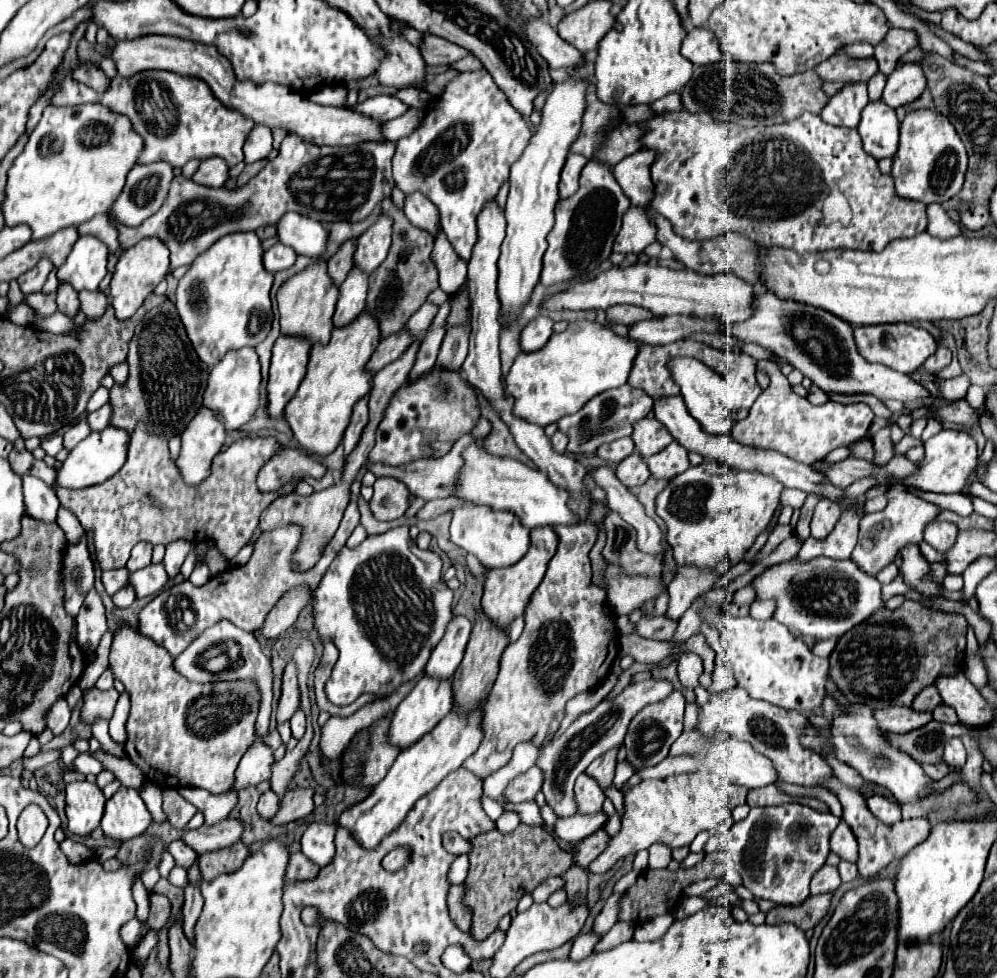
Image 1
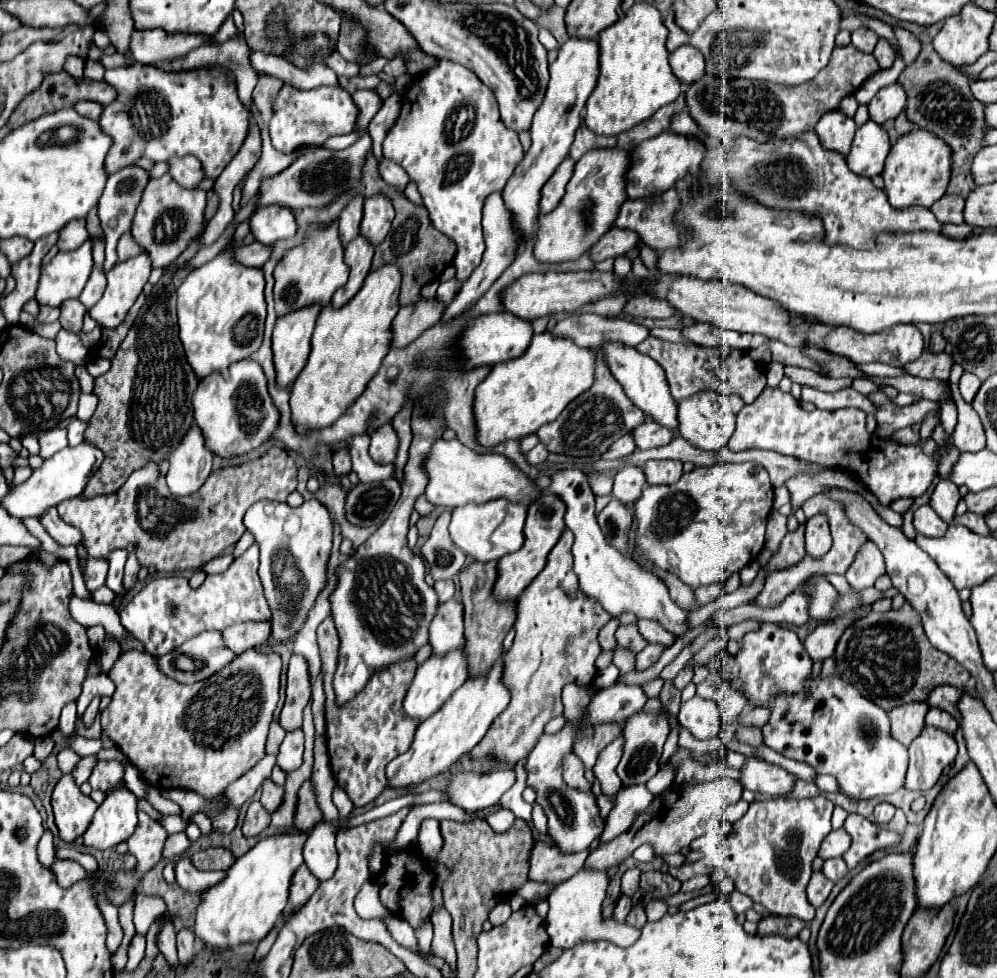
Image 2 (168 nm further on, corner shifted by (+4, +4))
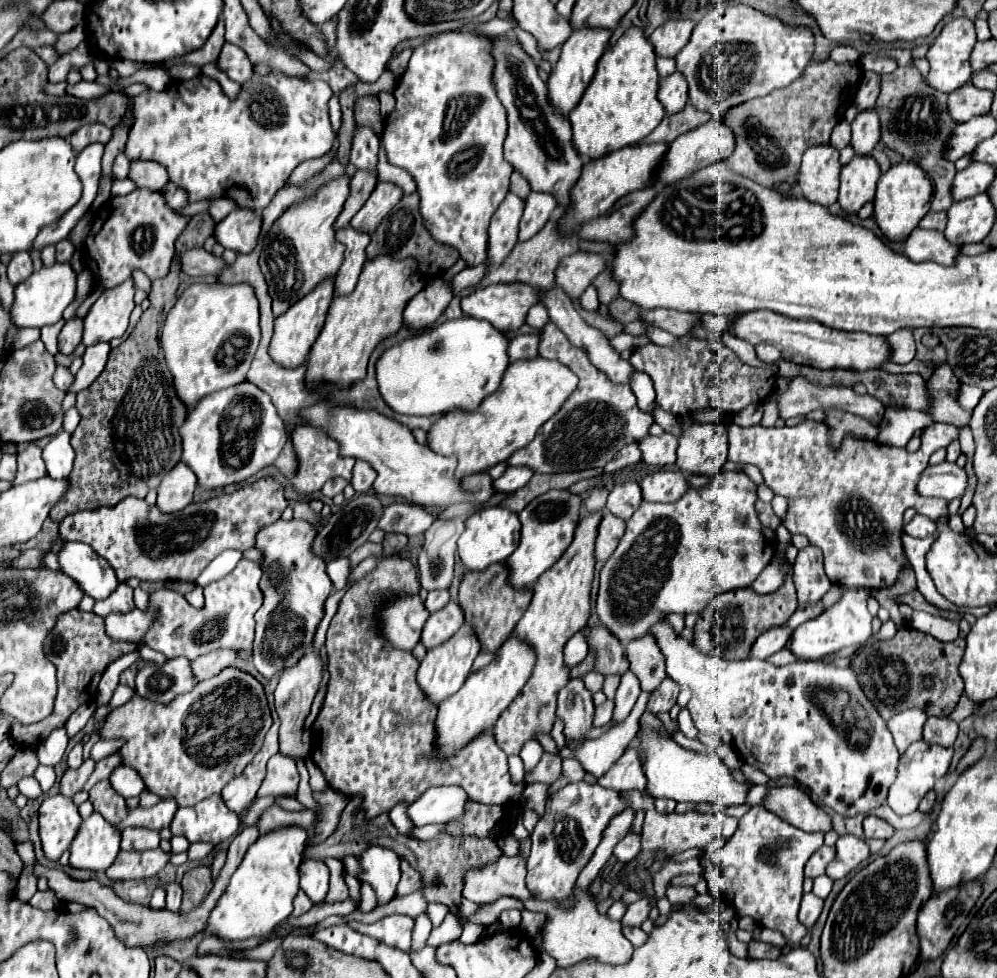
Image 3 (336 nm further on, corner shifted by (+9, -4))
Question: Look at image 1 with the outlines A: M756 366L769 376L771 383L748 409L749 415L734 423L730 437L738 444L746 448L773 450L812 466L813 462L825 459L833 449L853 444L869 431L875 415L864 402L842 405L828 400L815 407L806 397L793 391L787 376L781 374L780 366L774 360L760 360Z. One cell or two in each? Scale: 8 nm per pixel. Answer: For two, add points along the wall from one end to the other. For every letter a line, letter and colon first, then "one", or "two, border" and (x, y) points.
A: one

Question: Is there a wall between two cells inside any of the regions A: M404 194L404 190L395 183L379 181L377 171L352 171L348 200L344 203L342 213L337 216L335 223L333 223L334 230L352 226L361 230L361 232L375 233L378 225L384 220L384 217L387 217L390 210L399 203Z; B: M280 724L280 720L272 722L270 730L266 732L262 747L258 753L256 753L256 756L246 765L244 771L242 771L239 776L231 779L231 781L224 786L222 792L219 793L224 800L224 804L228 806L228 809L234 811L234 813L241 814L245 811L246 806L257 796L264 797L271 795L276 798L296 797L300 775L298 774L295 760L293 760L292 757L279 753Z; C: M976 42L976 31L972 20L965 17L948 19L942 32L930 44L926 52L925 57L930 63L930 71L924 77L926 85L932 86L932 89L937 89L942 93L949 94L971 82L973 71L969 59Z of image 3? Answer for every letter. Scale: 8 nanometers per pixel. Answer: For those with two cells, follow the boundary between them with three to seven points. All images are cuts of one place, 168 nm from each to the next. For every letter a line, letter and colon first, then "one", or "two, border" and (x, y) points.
A: two, border (378, 180), (363, 205), (351, 217), (351, 225)
B: two, border (278, 753), (267, 762), (266, 772), (257, 789), (257, 795)
C: one

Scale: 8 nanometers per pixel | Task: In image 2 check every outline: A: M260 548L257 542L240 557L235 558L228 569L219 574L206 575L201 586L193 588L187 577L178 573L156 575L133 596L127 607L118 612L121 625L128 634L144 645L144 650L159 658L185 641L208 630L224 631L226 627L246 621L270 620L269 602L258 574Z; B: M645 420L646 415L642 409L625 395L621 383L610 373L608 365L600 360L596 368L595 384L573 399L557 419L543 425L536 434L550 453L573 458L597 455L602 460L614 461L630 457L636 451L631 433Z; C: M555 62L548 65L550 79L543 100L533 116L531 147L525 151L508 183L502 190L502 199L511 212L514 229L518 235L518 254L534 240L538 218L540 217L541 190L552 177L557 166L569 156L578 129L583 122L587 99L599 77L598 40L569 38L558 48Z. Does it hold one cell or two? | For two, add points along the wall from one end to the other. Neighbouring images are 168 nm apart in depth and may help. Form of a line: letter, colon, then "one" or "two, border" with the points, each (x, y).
A: one
B: two, border (630, 434), (622, 434), (599, 455)
C: one

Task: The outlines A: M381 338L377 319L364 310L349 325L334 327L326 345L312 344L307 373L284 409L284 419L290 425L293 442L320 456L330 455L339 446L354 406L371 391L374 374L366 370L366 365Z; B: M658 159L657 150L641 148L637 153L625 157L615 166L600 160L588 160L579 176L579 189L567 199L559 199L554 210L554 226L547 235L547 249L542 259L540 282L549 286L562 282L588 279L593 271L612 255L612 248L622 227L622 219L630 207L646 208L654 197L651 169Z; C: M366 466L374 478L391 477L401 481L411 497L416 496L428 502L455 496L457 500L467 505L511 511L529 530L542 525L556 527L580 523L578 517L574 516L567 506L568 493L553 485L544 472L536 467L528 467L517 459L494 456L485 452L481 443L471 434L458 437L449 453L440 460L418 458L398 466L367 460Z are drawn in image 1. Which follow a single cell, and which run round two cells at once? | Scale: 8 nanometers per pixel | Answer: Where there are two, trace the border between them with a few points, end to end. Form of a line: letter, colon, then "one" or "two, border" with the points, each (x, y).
A: one
B: two, border (613, 166), (611, 170), (614, 179), (632, 206)
C: two, border (478, 442), (472, 442), (460, 453), (461, 465), (453, 482), (452, 495)

